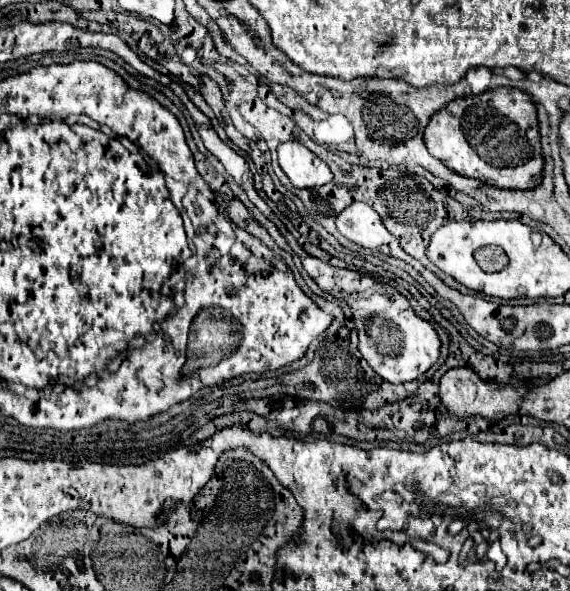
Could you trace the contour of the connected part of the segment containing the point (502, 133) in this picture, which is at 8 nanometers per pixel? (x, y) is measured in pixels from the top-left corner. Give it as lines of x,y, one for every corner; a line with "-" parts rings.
495,87
479,95
463,95
455,101
449,101
439,113
431,115
431,121
423,135
425,147
433,157
443,161
451,171
457,171
465,177
479,179
493,187
503,189
531,189
541,183
543,155
537,133
537,111
529,95
515,87

